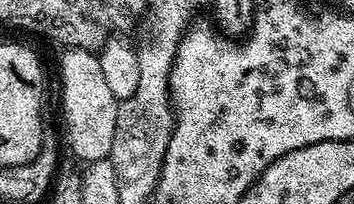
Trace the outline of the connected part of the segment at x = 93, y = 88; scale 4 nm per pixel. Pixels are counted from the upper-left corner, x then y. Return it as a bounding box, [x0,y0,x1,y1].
[60,48,118,163]

